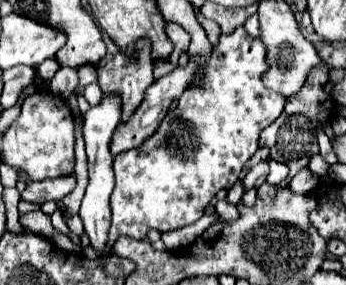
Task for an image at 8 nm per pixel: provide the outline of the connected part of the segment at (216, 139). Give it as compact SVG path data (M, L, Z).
M243 26L235 28L231 34L221 34L219 44L213 48L211 58L205 66L205 76L193 84L179 98L179 106L169 110L169 116L161 122L161 128L145 140L141 148L133 152L121 152L115 156L115 190L111 194L111 232L107 238L105 252L111 252L119 236L131 236L143 240L149 230L169 232L193 224L211 204L219 190L229 190L245 162L257 152L257 140L263 128L279 118L285 106L285 96L263 86L261 76L269 70L267 50L259 38L251 38Z

